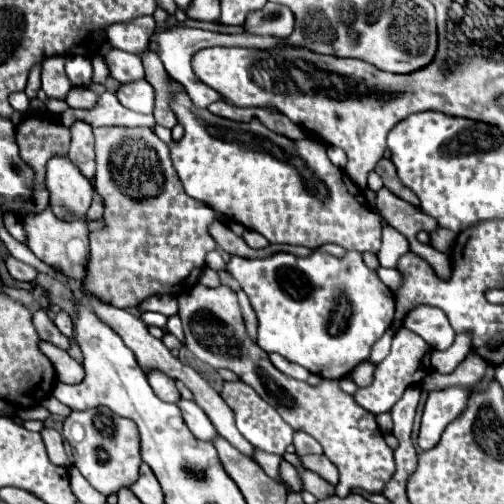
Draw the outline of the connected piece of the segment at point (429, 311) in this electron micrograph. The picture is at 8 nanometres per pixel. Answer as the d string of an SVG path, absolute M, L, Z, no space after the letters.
M424 304L414 306L406 314L404 328L414 330L436 350L446 350L454 342L454 336L456 336L446 314L440 308L424 306Z

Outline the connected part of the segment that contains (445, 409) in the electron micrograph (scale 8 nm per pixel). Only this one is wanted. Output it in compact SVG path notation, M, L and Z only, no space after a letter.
M450 386L440 392L428 394L422 426L420 426L420 436L418 436L418 446L422 450L430 450L432 446L438 444L444 428L466 406L468 394L470 394L470 388L462 388L462 386Z

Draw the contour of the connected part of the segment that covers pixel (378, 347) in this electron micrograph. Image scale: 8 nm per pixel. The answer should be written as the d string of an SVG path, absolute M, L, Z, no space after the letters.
M388 330L380 340L372 347L368 360L374 364L379 364L388 354L390 354L391 343L393 339L392 330Z

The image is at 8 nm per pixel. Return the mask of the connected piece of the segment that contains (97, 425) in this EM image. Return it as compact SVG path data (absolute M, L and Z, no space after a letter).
M98 406L92 410L72 412L64 420L62 436L72 446L74 466L82 472L82 476L102 494L118 492L124 486L130 486L138 480L138 466L140 458L140 434L136 424L128 418L112 414L106 406Z

